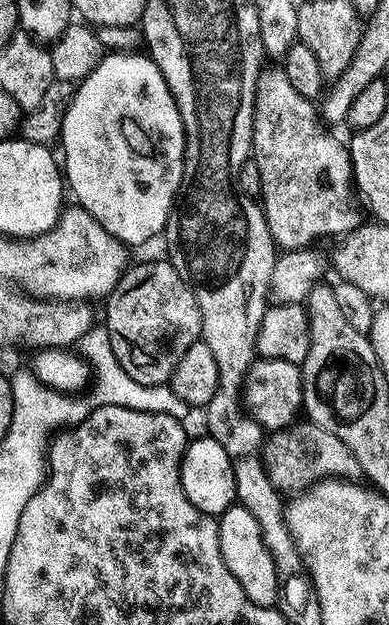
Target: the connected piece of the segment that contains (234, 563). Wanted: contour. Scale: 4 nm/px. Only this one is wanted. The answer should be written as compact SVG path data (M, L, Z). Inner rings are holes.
M234 503L225 513L220 514L219 551L223 555L223 563L227 563L227 571L239 579L239 587L247 594L247 599L259 607L274 608L277 597L281 593L281 581L277 578L275 559L271 559L271 551L263 541L263 531L259 531L259 523L251 511L247 511L239 503Z

